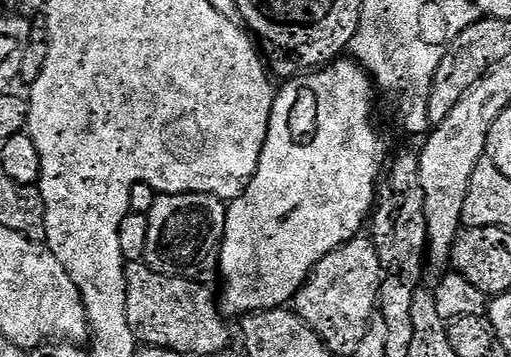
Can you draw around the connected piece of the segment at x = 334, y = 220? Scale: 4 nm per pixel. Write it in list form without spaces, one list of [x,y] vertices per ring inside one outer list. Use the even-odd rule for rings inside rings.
[[[354,59],[331,61],[329,65],[321,69],[291,77],[283,85],[286,86],[283,89],[279,88],[274,95],[272,119],[268,123],[268,139],[264,143],[264,151],[260,155],[258,169],[250,178],[250,182],[246,184],[246,190],[235,201],[229,202],[226,211],[226,230],[222,240],[220,273],[221,276],[226,276],[226,305],[224,301],[224,309],[227,314],[260,313],[263,309],[277,309],[293,302],[296,294],[302,290],[302,284],[310,278],[310,272],[314,270],[316,263],[320,263],[320,259],[324,259],[324,255],[336,251],[341,245],[348,243],[353,237],[357,237],[363,232],[376,204],[376,182],[387,164],[386,141],[378,134],[378,129],[374,126],[376,86],[371,80],[371,76],[358,61]]]

